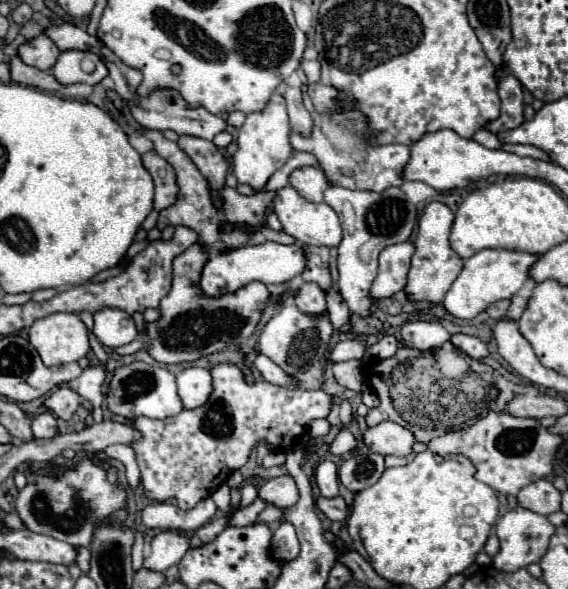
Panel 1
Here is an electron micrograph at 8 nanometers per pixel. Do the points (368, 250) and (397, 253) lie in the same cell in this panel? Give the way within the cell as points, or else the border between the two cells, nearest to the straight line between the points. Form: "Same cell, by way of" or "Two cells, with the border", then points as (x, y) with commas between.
Two cells, with the border (376, 301), (375, 298), (371, 297), (370, 290), (378, 275), (379, 253), (389, 245), (399, 244), (410, 239)

